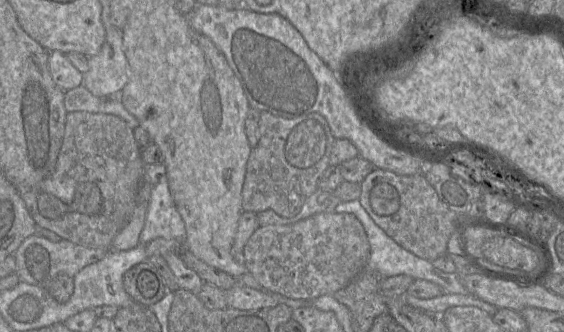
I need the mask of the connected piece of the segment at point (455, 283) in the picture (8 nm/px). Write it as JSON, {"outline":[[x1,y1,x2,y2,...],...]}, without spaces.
{"outline":[[359,199,347,202,340,202,336,208,336,213,351,213,362,223,370,244,370,256,365,269,376,272,380,278,389,278,396,275,405,274,413,279,423,279,439,285,444,293,450,294,469,294,462,283,460,275,446,273,436,268,431,261,418,257,414,253,406,250,388,236,370,217,367,211,360,204]]}

